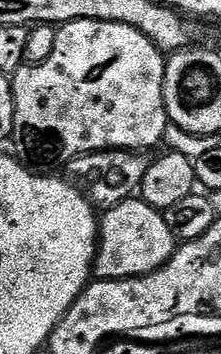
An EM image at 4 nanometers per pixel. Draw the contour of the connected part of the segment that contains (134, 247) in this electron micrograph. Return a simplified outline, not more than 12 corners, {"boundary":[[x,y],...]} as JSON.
{"boundary":[[133,197],[98,223],[94,275],[154,273],[178,240]]}

